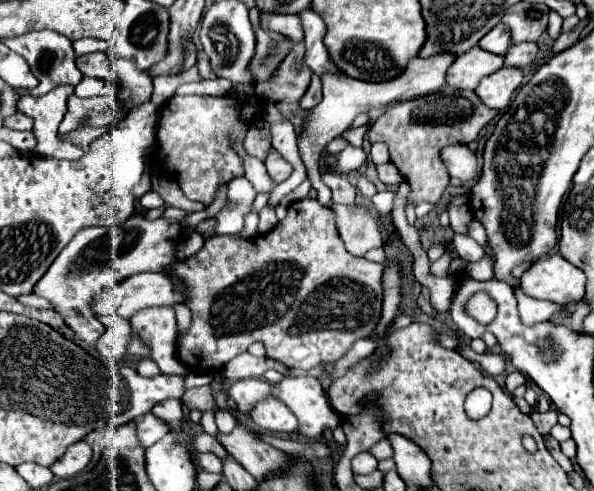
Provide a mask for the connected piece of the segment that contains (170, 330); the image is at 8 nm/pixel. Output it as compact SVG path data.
M170 307L144 309L130 319L132 327L138 327L138 337L150 349L150 357L156 361L162 373L186 375L186 367L178 363L176 353L172 357L172 345L176 341L176 313Z

